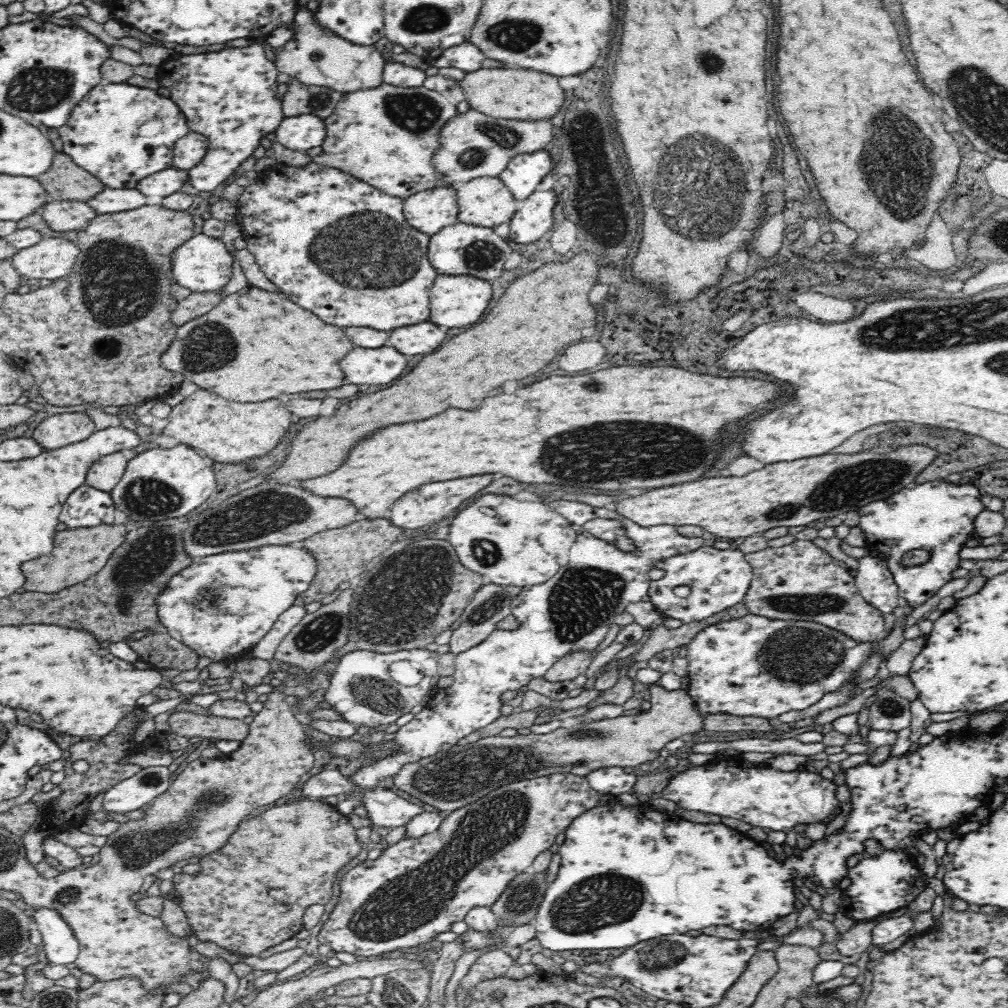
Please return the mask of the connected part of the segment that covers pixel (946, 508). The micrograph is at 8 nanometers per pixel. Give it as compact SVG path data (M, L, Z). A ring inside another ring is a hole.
M941 479L928 482L928 484L918 484L912 488L900 489L891 497L875 500L855 509L860 516L859 528L867 539L866 548L881 552L897 584L899 596L906 598L913 608L926 602L930 596L934 596L934 593L951 579L950 572L958 568L959 550L964 547L968 535L974 533L974 519L985 509L980 500L981 496L974 481L969 484L952 485ZM913 549L926 550L930 553L930 557L920 564L904 565L902 560L905 553Z

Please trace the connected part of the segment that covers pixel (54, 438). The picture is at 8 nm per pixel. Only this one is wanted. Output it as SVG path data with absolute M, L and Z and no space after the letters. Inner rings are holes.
M72 412L46 418L34 428L31 438L44 450L55 450L89 438L94 432L95 425L88 414Z

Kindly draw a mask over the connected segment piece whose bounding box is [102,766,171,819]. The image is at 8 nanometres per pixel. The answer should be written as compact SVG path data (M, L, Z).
M149 766L132 778L122 779L104 793L103 812L125 819L128 812L140 810L145 804L152 803L156 796L164 794L170 788L170 776L168 767Z

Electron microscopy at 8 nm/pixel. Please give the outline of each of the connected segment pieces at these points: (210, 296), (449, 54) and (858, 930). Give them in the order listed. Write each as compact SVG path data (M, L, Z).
M219 291L200 294L191 292L186 298L177 301L176 308L171 312L170 322L180 327L190 320L204 316L221 301Z
M466 42L461 46L456 46L442 52L437 59L432 61L432 65L438 68L458 68L462 72L470 73L480 70L486 60L486 55L480 51L474 44Z
M887 913L886 915L871 920L860 921L850 930L844 932L842 940L836 944L840 954L844 956L854 956L866 952L869 946L874 945L874 926L882 921L893 920L893 918L886 918L888 914L892 913Z

